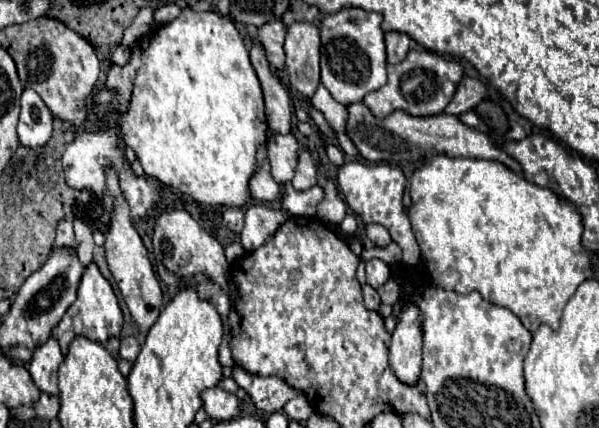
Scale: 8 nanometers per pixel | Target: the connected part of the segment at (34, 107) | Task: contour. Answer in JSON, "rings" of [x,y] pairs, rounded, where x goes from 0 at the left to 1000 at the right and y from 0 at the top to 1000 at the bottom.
{"rings":[[[42,210],[35,224],[35,271],[32,271],[32,327],[38,341],[62,346],[78,336],[88,304],[88,266],[72,243],[58,210]]]}

